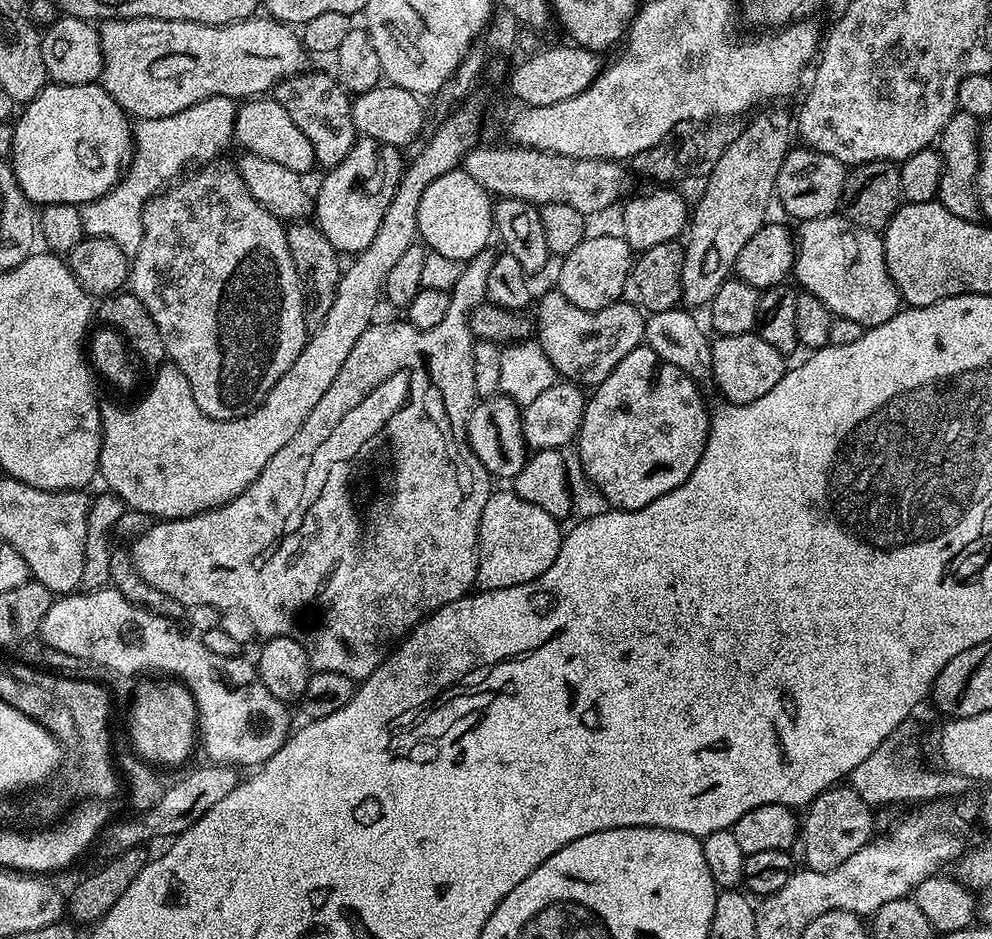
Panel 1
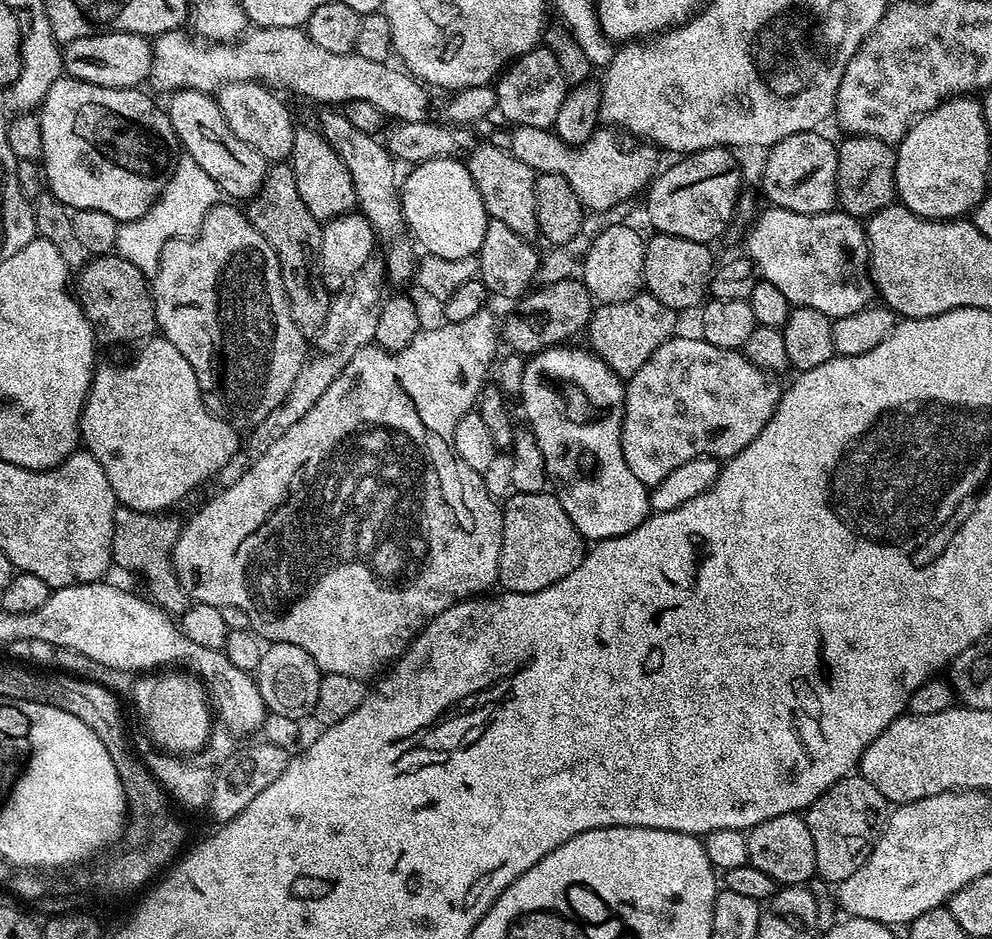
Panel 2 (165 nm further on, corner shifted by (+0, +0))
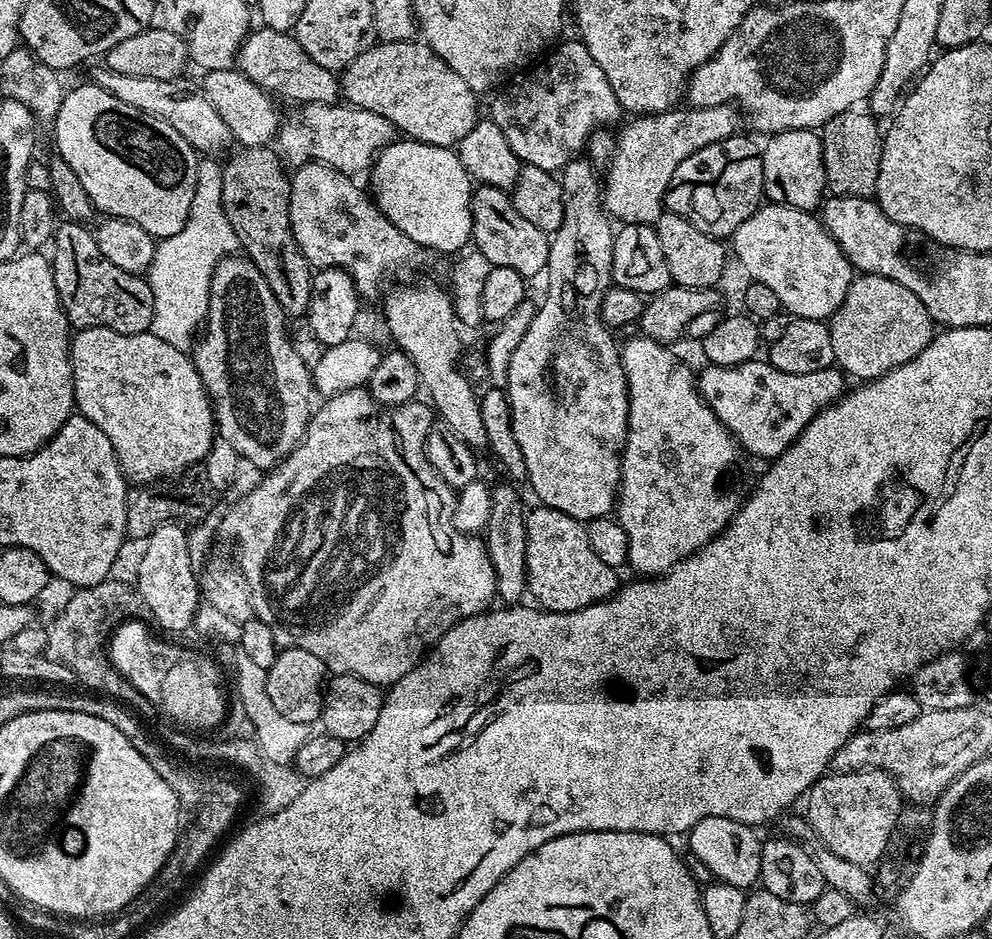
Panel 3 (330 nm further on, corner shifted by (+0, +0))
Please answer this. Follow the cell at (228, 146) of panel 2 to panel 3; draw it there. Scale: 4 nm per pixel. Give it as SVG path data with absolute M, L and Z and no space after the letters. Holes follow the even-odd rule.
M100 66L94 76L95 83L104 88L110 94L122 98L122 102L127 102L129 106L141 108L144 112L152 116L160 116L190 146L195 148L200 154L220 154L223 148L231 149L234 141L230 134L230 126L222 122L218 110L210 106L210 102L204 97L203 91L192 84L187 84L187 79L177 78L174 80L159 80L158 78L134 78L130 74L118 74L111 72L107 66Z

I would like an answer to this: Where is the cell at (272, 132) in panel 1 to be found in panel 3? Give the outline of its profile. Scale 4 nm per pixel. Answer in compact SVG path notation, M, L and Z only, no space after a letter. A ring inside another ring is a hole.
M235 67L226 70L210 70L204 72L202 91L204 97L218 110L222 122L230 126L233 141L242 148L262 148L273 143L282 119L281 113L276 113L272 105L273 97L263 88L245 76Z

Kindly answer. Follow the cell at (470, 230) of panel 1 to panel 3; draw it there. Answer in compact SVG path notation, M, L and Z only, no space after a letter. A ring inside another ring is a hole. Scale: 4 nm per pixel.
M397 138L380 152L372 166L371 191L382 214L421 249L461 251L472 239L470 198L474 181L455 151L417 140ZM376 191L376 192L375 192ZM461 247L461 248L460 248ZM460 248L460 249L459 249Z

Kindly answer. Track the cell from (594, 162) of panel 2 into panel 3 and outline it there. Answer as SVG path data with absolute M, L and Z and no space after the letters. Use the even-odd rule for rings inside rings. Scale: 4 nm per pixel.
M719 104L709 108L680 107L673 107L667 112L637 115L635 118L629 119L632 121L624 129L619 130L616 137L616 153L602 180L604 211L613 221L619 222L621 225L655 225L661 212L665 211L664 195L668 189L670 178L674 178L674 170L678 170L678 166L682 166L682 162L686 162L686 158L690 158L690 154L702 150L702 146L722 142L727 136L731 136L737 131L736 116L738 120L738 112L732 104Z

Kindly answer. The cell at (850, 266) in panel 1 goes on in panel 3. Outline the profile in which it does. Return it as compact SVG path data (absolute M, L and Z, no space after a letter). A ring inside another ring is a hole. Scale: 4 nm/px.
M765 203L756 209L738 230L730 237L730 248L740 259L749 281L770 286L774 294L778 294L778 302L785 313L796 318L827 321L842 306L842 298L846 298L846 290L850 290L854 279L852 263L838 246L838 242L824 229L823 223L812 212L803 212L785 204Z

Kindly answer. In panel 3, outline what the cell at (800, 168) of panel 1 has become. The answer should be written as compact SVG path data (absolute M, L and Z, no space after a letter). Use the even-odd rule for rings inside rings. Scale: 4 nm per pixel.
M811 128L777 132L762 148L762 182L765 197L771 203L785 204L803 212L821 207L826 196L824 159L820 132Z

